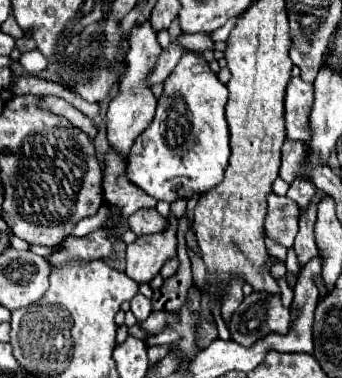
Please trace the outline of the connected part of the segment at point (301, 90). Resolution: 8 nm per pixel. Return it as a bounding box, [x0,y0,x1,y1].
[286,77,314,141]

